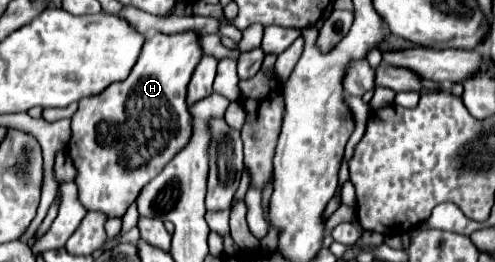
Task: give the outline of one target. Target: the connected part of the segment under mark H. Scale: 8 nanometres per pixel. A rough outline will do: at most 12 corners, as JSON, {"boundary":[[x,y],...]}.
{"boundary":[[154,33],[80,101],[66,153],[120,219],[186,147],[198,33]]}

